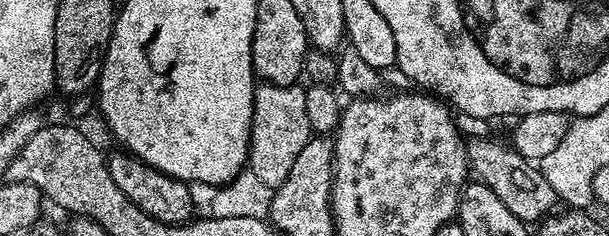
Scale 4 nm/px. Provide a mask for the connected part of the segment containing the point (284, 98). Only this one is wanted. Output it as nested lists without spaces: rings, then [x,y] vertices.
[[[261,82],[254,93],[252,114],[252,140],[248,143],[247,166],[265,185],[274,189],[290,177],[298,153],[313,138],[314,132],[307,119],[306,90],[303,86],[279,87],[273,83]]]

